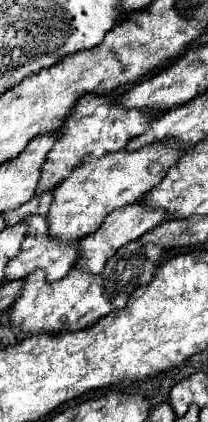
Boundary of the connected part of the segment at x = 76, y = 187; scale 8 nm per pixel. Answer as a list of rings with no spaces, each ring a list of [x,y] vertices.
[[[169,140],[169,144],[149,144],[149,148],[141,148],[141,152],[123,150],[101,158],[83,160],[83,164],[73,168],[71,174],[53,190],[53,202],[47,214],[49,236],[61,242],[71,242],[95,232],[107,214],[137,202],[145,192],[157,186],[169,166],[177,164],[177,158],[185,150],[187,146],[173,144]]]

